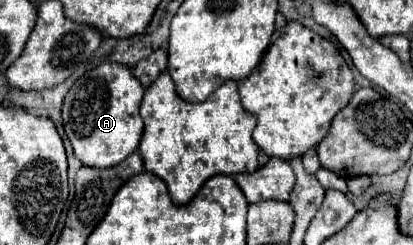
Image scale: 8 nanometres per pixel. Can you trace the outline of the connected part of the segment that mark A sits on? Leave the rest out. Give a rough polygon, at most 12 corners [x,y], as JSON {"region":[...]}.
{"region":[[99,64],[71,86],[63,126],[85,166],[137,150],[141,82]]}

